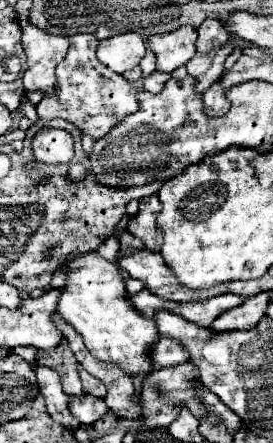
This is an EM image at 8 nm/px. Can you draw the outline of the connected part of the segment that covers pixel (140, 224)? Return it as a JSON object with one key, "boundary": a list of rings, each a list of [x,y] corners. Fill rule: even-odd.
{"boundary":[[[149,195],[139,199],[139,211],[131,217],[127,231],[139,237],[149,251],[159,251],[163,243],[163,233],[157,229],[157,213],[161,211],[161,203],[157,195]]]}

